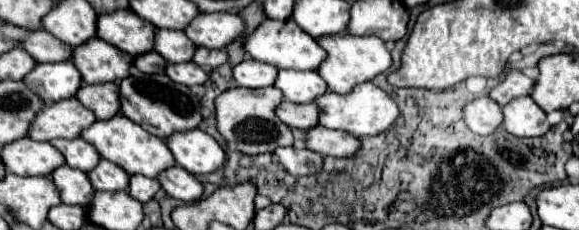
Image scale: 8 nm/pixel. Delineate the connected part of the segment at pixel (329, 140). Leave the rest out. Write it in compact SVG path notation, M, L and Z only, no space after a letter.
M315 125L307 129L305 147L321 155L351 157L359 149L359 139L345 131L335 131L335 129L325 129L321 125Z

